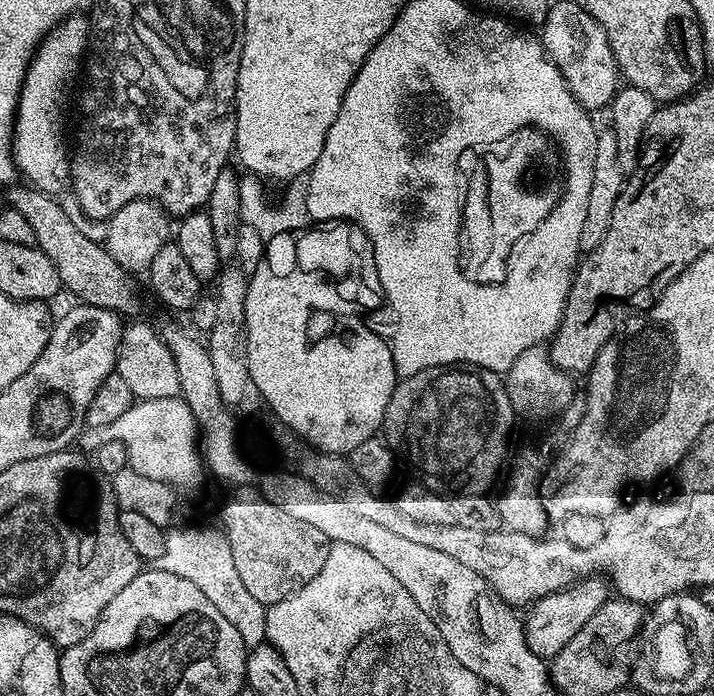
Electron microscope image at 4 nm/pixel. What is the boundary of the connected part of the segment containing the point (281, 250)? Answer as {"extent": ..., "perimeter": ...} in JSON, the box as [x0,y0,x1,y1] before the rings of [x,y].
{"extent":[246,222,398,454],"perimeter":[[[332,222],[327,226],[312,226],[305,232],[287,231],[266,241],[262,262],[248,276],[248,289],[246,290],[246,326],[248,327],[248,365],[250,374],[254,378],[254,386],[260,391],[263,403],[272,407],[272,412],[277,416],[279,423],[295,433],[301,441],[307,442],[313,449],[322,452],[346,454],[366,441],[366,438],[377,435],[381,431],[386,406],[390,402],[392,392],[398,383],[396,367],[392,350],[387,339],[384,340],[371,328],[364,324],[358,313],[363,308],[372,308],[376,303],[381,303],[382,293],[380,279],[374,262],[374,254],[368,243],[368,235],[351,222]]]}

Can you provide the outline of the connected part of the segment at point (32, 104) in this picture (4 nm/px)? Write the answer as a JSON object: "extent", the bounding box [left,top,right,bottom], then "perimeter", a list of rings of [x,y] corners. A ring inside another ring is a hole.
{"extent":[12,14,90,194],"perimeter":[[[73,14],[64,21],[43,40],[36,50],[31,63],[28,64],[28,73],[24,76],[24,85],[20,88],[20,102],[16,105],[16,122],[12,134],[12,155],[16,161],[17,169],[29,176],[35,187],[41,192],[60,194],[70,180],[70,144],[64,141],[64,111],[68,108],[68,91],[72,83],[77,83],[82,72],[82,61],[90,47],[90,20],[87,15]]]}

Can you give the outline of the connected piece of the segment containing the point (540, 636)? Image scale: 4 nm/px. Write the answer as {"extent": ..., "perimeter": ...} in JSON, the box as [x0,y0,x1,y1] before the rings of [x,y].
{"extent":[522,578,610,658],"perimeter":[[[584,578],[560,592],[532,601],[526,612],[528,617],[523,617],[522,625],[525,642],[534,654],[543,658],[556,656],[566,646],[566,642],[594,617],[595,611],[610,599],[609,585],[603,580],[604,585],[598,579],[600,578]]]}

